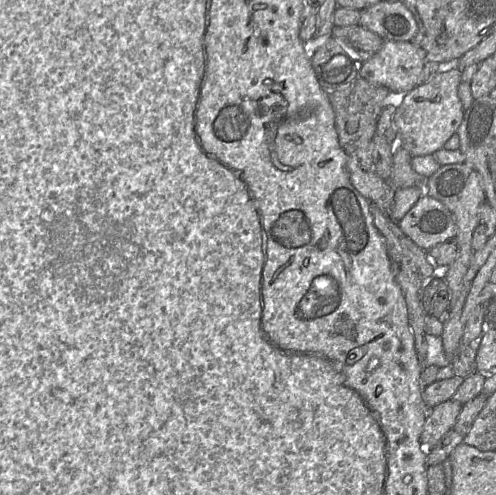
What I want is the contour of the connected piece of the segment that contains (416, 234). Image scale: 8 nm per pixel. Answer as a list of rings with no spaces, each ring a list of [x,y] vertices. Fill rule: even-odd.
[[[426,193],[397,224],[407,237],[425,251],[457,235],[457,226],[450,211]]]

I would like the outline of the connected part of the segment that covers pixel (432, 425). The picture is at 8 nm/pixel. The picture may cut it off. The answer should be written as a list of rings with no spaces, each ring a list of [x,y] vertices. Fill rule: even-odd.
[[[449,399],[428,410],[421,434],[421,443],[426,449],[437,446],[443,436],[454,428],[462,404]]]

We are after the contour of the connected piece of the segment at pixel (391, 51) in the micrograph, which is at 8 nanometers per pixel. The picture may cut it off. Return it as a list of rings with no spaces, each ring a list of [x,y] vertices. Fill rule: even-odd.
[[[384,41],[380,50],[360,63],[359,78],[404,95],[418,85],[426,51],[410,41]]]

